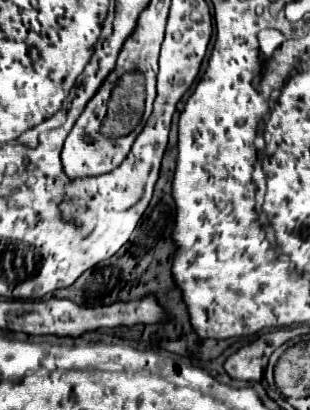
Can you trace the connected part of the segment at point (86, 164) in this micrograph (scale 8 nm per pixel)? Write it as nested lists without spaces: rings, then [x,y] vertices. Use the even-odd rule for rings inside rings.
[[[104,80],[104,84],[98,88],[98,92],[94,94],[94,98],[86,104],[84,112],[80,114],[80,118],[76,120],[72,132],[68,134],[64,148],[62,148],[62,164],[64,164],[64,172],[70,178],[80,178],[80,176],[98,176],[98,174],[106,174],[112,168],[116,168],[118,164],[122,164],[122,160],[126,158],[126,154],[130,152],[130,146],[134,142],[134,138],[138,136],[138,132],[142,130],[142,124],[136,126],[136,130],[132,130],[128,134],[128,144],[126,146],[98,146],[98,126],[102,124],[104,116],[106,116],[106,102],[110,98],[110,90],[114,88],[116,80]]]

